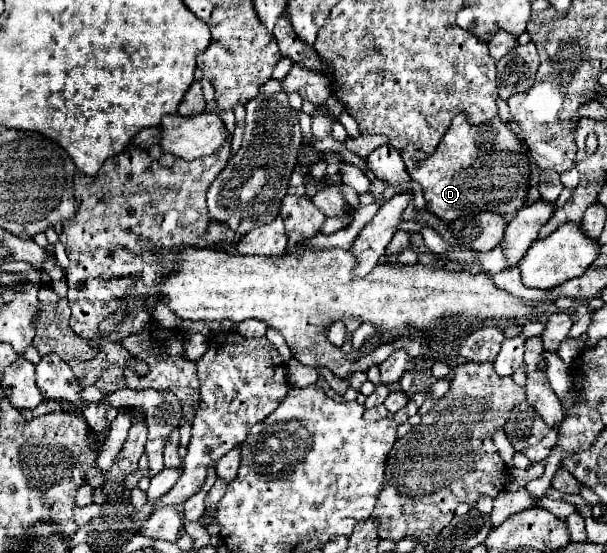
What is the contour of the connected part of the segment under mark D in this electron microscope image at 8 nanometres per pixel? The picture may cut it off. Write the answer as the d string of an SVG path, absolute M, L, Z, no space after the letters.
M458 114L434 154L426 156L422 150L414 148L414 144L408 144L400 150L400 156L410 178L422 186L428 212L450 222L460 216L486 210L498 212L500 216L512 216L526 206L532 168L528 150L522 146L524 144L516 138L508 124L498 118L476 126L468 122L466 114Z

